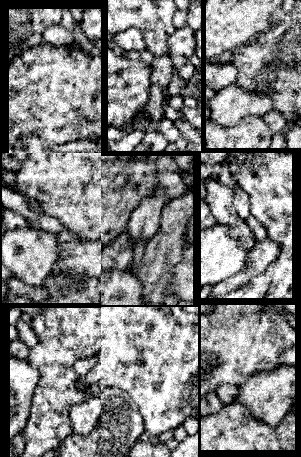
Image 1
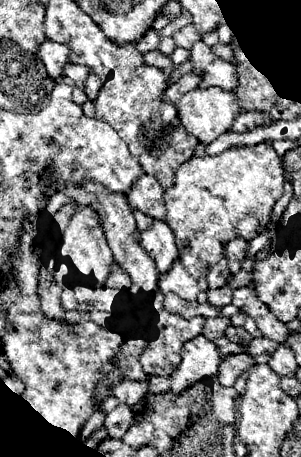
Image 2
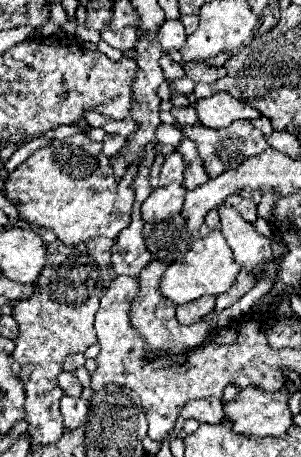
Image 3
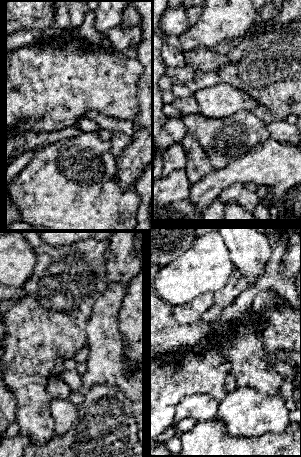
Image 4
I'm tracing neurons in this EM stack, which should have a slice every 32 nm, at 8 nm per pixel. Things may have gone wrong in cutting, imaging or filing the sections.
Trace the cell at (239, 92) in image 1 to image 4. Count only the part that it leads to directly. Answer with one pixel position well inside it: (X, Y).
(221, 102)

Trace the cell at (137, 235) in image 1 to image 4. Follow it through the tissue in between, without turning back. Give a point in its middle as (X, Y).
(174, 188)

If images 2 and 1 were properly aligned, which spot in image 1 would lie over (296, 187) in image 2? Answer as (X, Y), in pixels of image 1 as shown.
(37, 147)

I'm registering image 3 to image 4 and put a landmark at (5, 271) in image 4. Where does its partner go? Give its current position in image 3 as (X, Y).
(14, 267)

